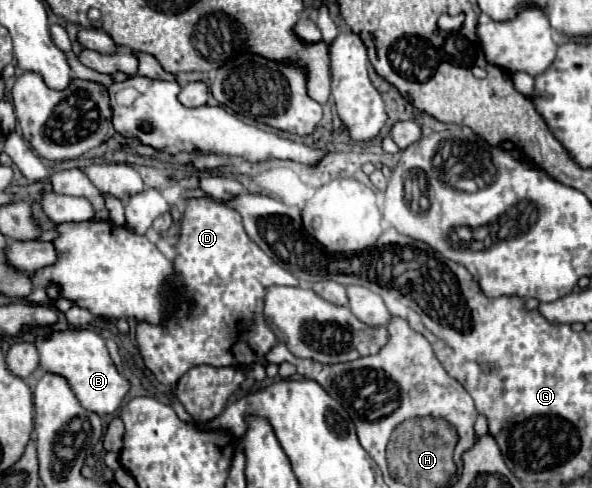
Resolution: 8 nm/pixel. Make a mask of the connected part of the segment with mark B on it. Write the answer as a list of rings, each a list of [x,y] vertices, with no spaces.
[[[93,330],[53,332],[51,336],[37,340],[37,348],[41,354],[41,368],[65,376],[85,410],[91,410],[99,416],[113,414],[131,390],[131,382],[117,370],[115,362],[111,360],[105,340]]]

